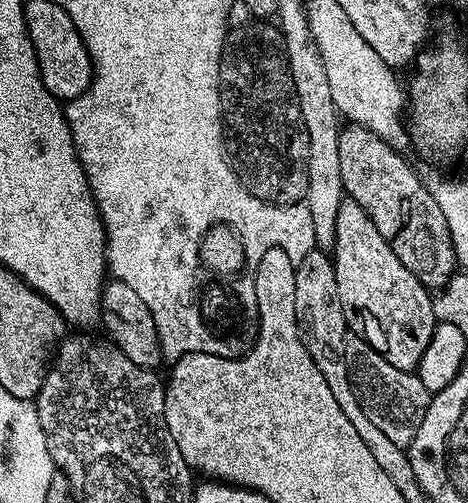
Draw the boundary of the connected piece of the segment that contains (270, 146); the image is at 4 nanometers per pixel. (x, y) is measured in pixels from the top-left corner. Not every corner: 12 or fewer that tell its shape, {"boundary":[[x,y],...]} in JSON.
{"boundary":[[230,31],[225,151],[268,204],[307,194],[307,130],[285,36]]}

